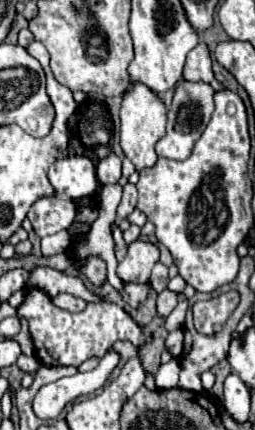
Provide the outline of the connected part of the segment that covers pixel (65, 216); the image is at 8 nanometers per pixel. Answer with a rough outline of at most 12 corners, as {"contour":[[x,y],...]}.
{"contour":[[86,156],[56,160],[56,196],[38,200],[28,220],[44,238],[74,222],[76,202],[96,192]]}

